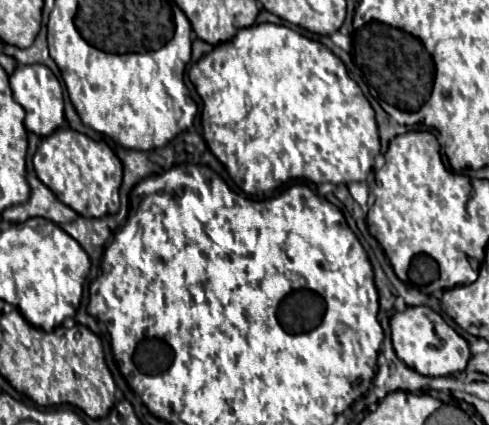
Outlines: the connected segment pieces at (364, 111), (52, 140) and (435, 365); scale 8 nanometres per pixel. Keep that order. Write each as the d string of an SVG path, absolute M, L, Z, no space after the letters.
M258 23L248 29L240 29L236 37L228 43L216 45L210 53L206 53L200 61L196 61L188 71L190 81L194 83L198 95L202 97L202 135L208 145L208 149L220 159L220 163L228 169L232 181L248 195L262 195L266 191L276 189L282 183L288 183L292 179L306 179L312 183L352 183L352 181L366 181L368 173L372 172L374 157L380 151L380 139L378 125L374 119L374 109L370 107L368 99L364 97L362 89L356 85L354 79L350 79L344 63L322 43L312 41L296 31L292 31L287 25L274 25L274 23Z
M56 129L42 139L34 155L34 169L40 181L82 217L104 217L119 210L123 165L104 141L94 141L74 129Z
M406 307L402 313L396 313L390 319L392 345L396 355L420 375L426 377L446 377L466 369L472 353L466 343L436 311L430 307Z

